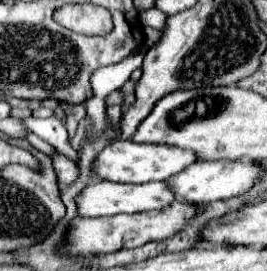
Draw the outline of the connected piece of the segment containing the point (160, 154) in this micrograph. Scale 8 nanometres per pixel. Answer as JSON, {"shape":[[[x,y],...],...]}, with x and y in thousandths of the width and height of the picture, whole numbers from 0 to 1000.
{"shape":[[[434,517],[352,590],[352,642],[382,664],[464,672],[464,679],[532,679],[577,664],[629,664],[637,649],[682,635],[682,620],[734,598],[727,561],[652,546],[629,531],[517,531],[502,517]]]}

